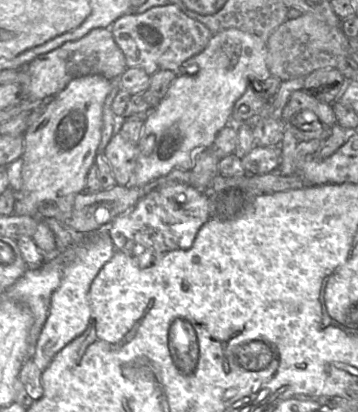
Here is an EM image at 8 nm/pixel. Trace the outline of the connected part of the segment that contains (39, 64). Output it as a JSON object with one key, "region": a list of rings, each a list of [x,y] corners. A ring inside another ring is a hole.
{"region":[[[95,28],[79,40],[66,42],[29,62],[25,82],[21,87],[26,98],[47,100],[75,78],[102,75],[108,80],[118,79],[126,68],[124,54],[115,42],[110,28]]]}

